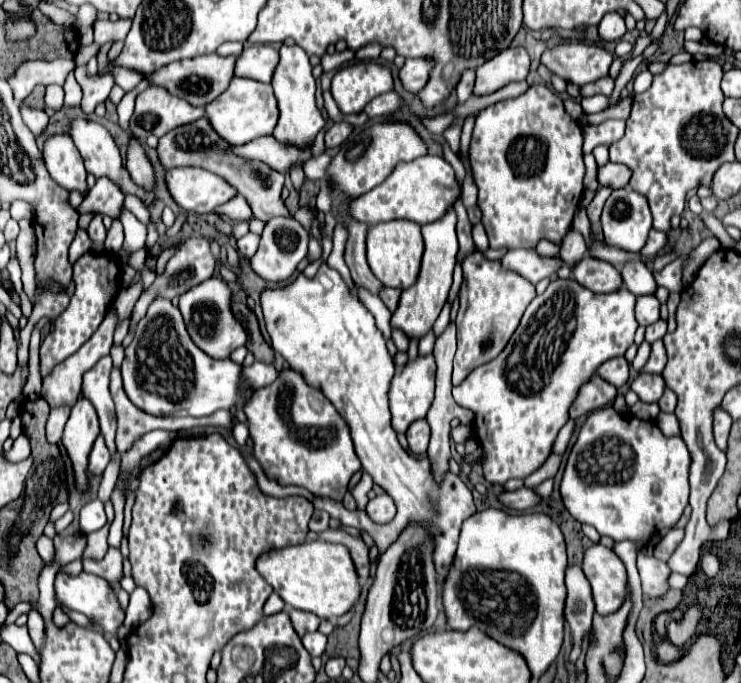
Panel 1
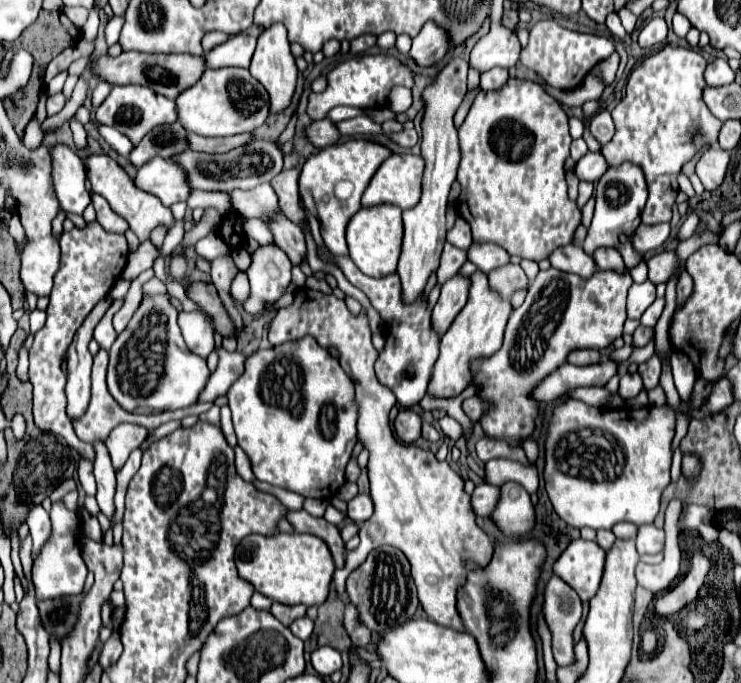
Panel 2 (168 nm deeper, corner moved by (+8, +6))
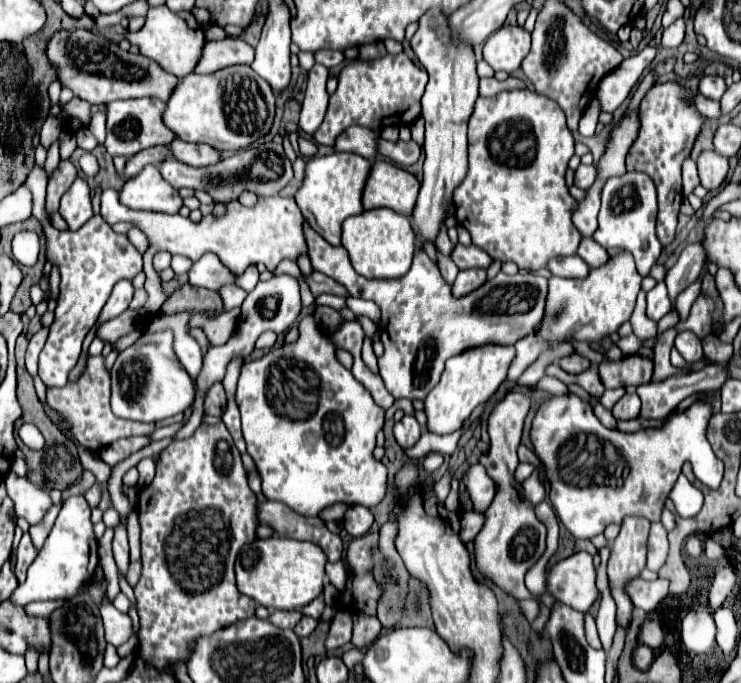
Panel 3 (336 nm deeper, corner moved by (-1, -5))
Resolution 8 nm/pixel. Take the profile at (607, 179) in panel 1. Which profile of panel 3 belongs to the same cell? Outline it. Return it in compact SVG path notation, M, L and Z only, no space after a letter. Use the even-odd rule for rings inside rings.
M580 165L576 171L574 183L576 183L576 187L586 189L586 187L590 187L590 183L594 183L594 179L596 179L596 167L594 165L588 165L588 167Z

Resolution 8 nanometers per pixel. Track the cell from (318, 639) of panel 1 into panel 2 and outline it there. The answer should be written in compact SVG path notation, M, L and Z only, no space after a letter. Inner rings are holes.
M303 616L303 618L295 620L289 628L291 628L291 632L293 632L297 638L307 640L307 638L311 636L311 632L313 632L313 620L311 620L309 616Z

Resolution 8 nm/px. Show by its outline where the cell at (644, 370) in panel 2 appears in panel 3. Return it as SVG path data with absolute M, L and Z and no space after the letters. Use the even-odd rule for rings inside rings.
M668 329L666 333L658 335L658 345L654 347L654 375L652 381L660 381L660 379L668 379L676 373L682 373L682 369L672 367L670 363L670 347L674 343L676 331Z

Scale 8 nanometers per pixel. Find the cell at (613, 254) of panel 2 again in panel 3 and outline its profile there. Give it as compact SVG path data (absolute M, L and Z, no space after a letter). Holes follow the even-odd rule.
M584 237L580 247L578 247L578 255L590 265L590 267L602 267L602 263L606 263L606 259L610 257L608 251L604 247L600 247L592 237Z

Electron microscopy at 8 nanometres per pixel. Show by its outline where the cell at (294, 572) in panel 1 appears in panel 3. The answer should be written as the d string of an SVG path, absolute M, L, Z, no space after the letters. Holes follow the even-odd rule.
M278 535L270 539L256 539L254 543L244 545L238 553L236 585L240 593L252 597L266 609L296 611L322 595L326 563L326 553L310 541L296 541Z

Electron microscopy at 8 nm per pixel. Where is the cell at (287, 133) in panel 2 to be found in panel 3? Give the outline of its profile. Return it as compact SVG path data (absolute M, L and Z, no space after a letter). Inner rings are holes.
M316 63L308 73L308 87L300 111L300 129L308 135L314 135L324 119L328 107L327 80L328 69Z

